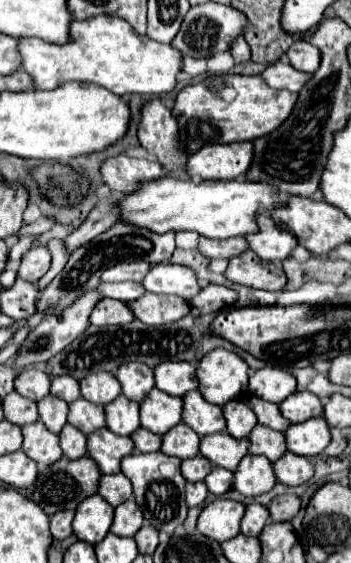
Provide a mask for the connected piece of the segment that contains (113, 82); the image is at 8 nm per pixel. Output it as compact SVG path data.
M91 16L87 20L73 20L69 26L69 42L49 44L39 38L21 38L19 54L23 60L23 70L33 78L37 90L53 90L65 82L91 82L107 88L109 92L123 94L165 94L175 88L175 76L181 70L181 54L171 44L159 44L147 36L139 36L125 18L119 16Z

